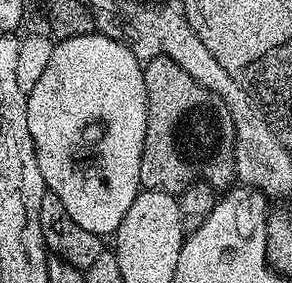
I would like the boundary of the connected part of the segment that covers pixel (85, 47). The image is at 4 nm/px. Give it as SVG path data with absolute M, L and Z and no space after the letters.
M93 32L57 41L52 47L50 64L38 76L38 84L26 95L26 124L30 128L36 149L38 168L45 187L62 200L66 212L86 232L101 236L115 235L122 216L130 212L140 185L142 148L146 136L148 101L141 59L134 57L125 46L110 40L105 34Z

